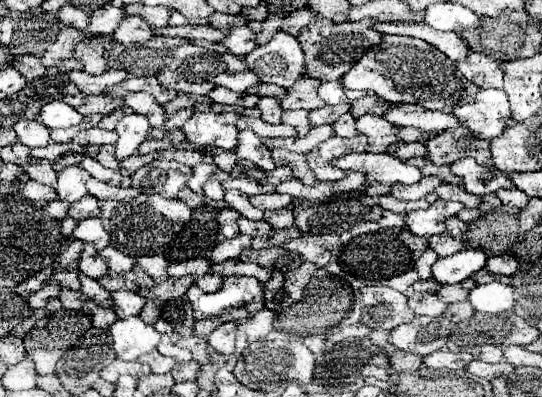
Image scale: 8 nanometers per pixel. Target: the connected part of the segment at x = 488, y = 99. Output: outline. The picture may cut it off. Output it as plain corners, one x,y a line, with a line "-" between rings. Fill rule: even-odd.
481,90
473,98
463,98
453,114
471,130
475,138
497,138
511,124
511,106
505,90

